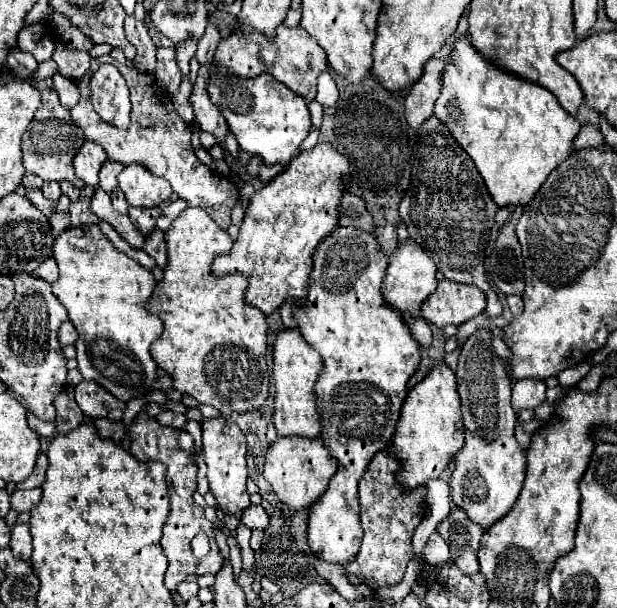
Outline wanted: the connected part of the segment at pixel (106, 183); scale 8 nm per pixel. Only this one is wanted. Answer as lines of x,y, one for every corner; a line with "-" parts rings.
106,161
106,163
102,165
102,169
100,169
100,187
102,187
104,191
112,193
112,189
118,187
116,177
118,177
118,173
120,173
122,169
124,169
124,165
120,165
120,163
112,163
112,161

